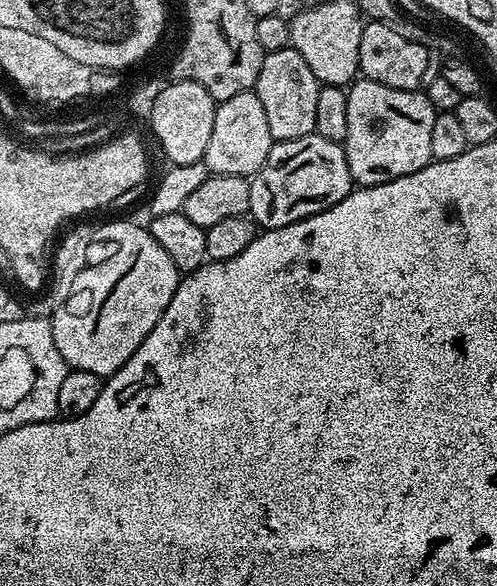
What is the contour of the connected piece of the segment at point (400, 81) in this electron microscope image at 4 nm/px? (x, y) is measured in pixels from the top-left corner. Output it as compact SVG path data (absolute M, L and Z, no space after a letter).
M369 21L363 27L361 44L358 45L359 73L378 84L386 84L386 88L427 91L429 84L441 77L441 63L441 55L431 46L409 40L387 24Z

